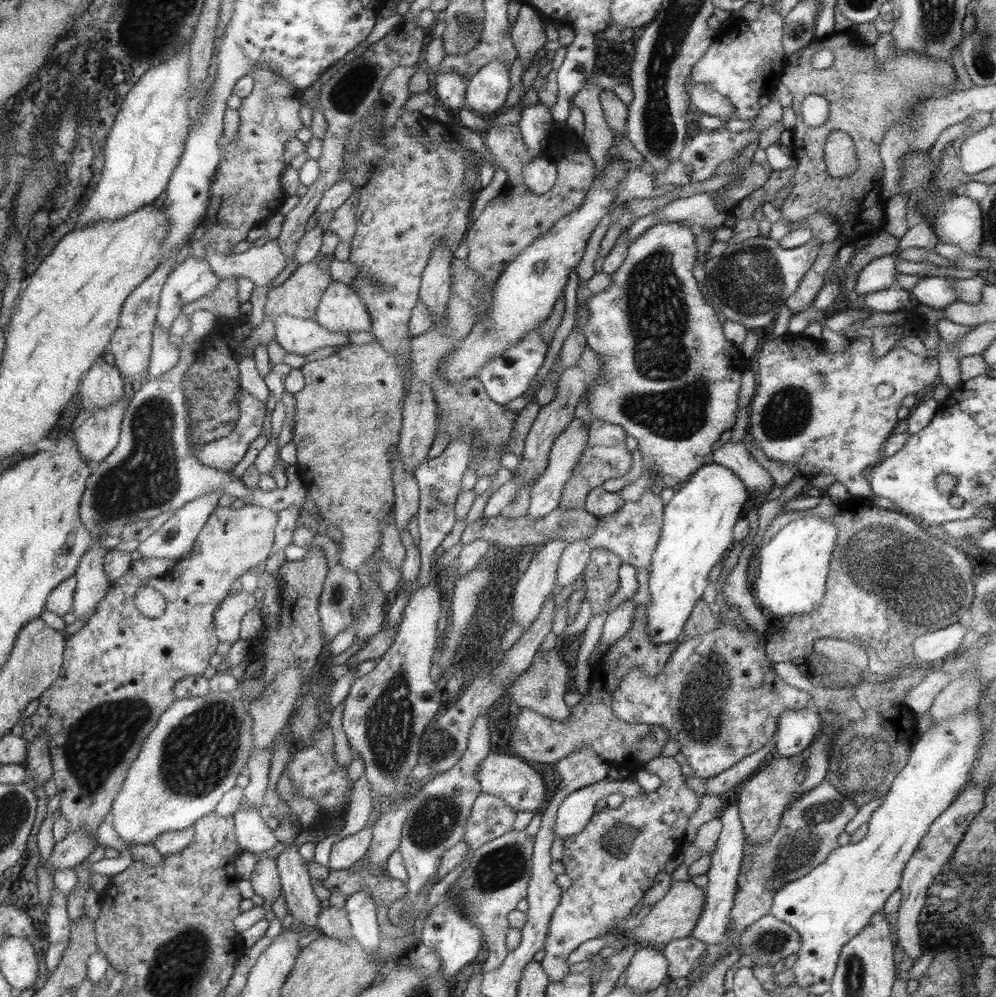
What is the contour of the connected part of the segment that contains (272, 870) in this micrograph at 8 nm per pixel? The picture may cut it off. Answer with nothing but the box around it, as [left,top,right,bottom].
[249,856,281,903]

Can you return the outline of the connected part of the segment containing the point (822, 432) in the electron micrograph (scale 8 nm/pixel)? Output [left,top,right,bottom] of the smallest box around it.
[747,330,939,498]

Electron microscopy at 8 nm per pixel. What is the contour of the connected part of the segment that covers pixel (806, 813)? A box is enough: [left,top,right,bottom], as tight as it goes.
[702,780,858,965]

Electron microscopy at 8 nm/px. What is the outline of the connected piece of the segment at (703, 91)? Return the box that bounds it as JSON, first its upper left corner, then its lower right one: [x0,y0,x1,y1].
[686,81,735,123]

